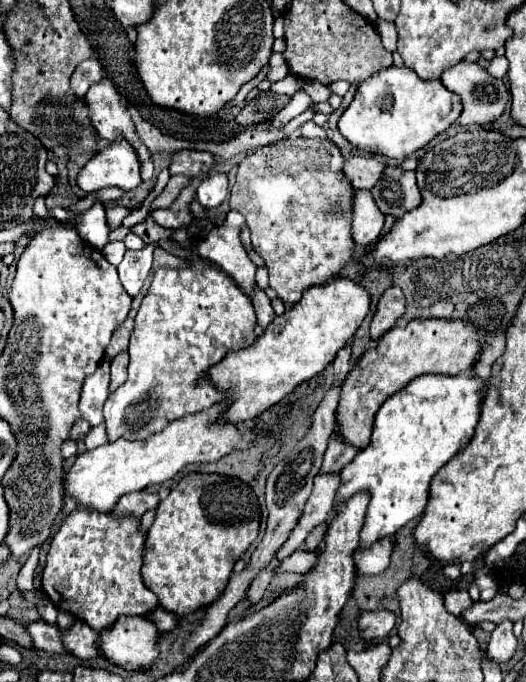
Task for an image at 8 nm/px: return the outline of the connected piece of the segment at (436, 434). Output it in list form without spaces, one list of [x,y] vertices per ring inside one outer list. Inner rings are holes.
[[[422,375],[386,399],[378,409],[372,441],[340,471],[340,487],[334,497],[334,507],[340,507],[360,491],[370,495],[366,521],[360,531],[360,549],[368,549],[376,541],[392,537],[398,529],[424,513],[430,499],[432,477],[462,451],[474,435],[482,403],[480,391],[484,387],[484,379],[470,375]]]

